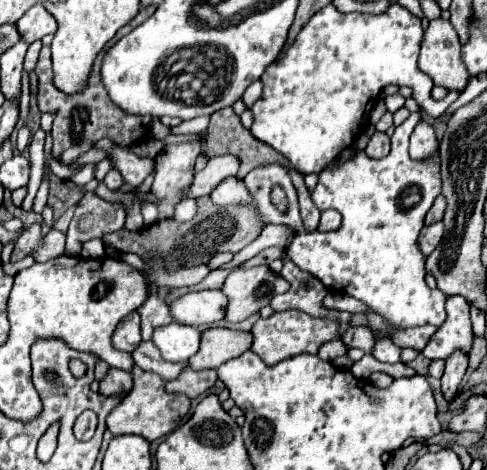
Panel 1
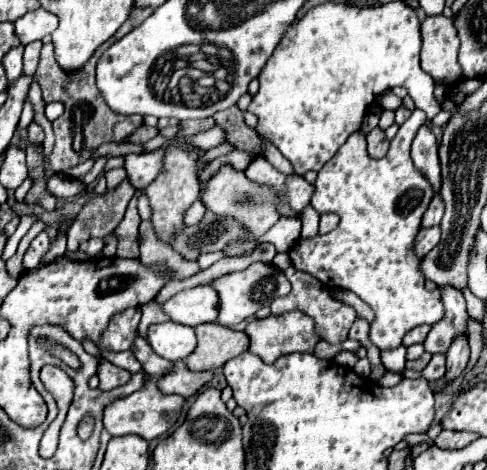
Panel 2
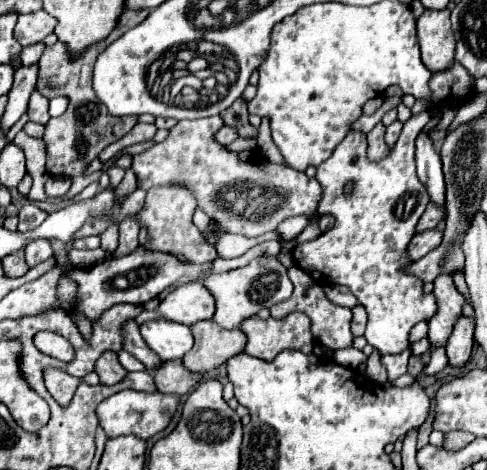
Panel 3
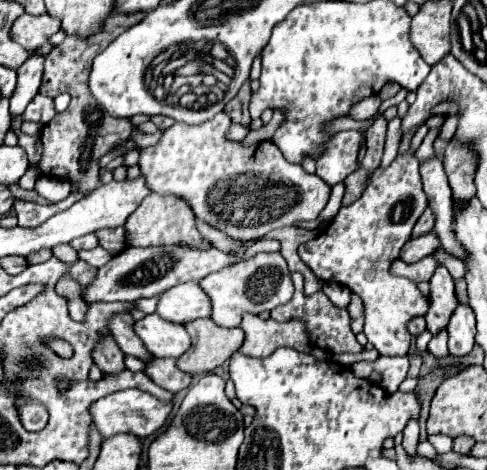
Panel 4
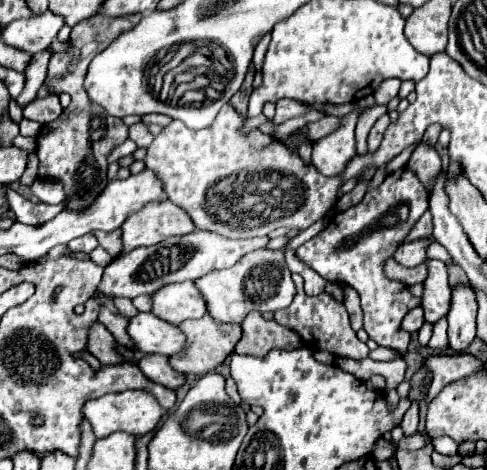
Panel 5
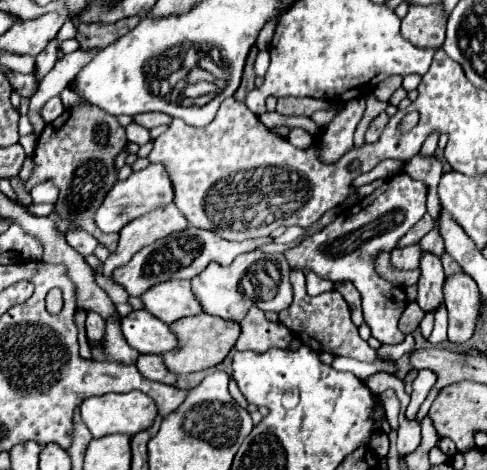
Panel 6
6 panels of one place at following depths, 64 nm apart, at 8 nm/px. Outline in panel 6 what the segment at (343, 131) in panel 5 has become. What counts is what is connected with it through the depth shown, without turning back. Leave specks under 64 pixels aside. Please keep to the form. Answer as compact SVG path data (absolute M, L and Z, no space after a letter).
M356 98L356 100L350 100L346 102L344 110L328 124L324 136L322 136L322 160L330 160L330 162L336 162L338 156L342 156L346 152L346 148L350 150L352 146L352 136L354 136L354 130L360 122L360 118L364 116L364 98Z

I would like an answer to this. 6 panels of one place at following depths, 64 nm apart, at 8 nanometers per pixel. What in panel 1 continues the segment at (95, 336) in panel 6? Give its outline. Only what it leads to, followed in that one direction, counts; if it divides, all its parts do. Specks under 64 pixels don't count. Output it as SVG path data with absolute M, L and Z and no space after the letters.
M110 368L108 374L100 380L100 392L106 396L118 394L118 392L130 392L132 388L132 374L124 370Z

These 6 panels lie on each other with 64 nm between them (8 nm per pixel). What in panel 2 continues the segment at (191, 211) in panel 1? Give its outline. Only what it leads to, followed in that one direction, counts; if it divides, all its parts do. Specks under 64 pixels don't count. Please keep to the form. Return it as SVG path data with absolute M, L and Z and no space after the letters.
M198 200L198 202L194 202L190 208L188 208L188 212L186 212L186 218L188 218L188 226L196 226L202 218L204 218L204 214L206 214L206 208L204 208L204 204Z

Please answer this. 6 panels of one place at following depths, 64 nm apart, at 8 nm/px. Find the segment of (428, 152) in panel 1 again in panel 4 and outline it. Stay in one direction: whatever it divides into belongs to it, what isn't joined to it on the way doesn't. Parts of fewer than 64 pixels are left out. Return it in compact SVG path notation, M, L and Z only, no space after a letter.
M438 158L424 162L420 166L420 176L422 176L424 192L428 196L428 206L436 216L434 232L438 234L442 248L466 264L468 252L464 244L460 244L460 240L456 238L454 214L452 214L452 190L448 186L448 178L442 168L442 162Z

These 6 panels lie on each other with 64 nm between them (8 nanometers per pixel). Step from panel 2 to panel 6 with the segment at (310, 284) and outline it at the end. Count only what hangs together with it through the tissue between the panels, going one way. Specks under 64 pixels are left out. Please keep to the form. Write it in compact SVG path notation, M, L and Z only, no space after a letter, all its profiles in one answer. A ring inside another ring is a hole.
M292 270L290 282L293 289L293 301L290 308L286 308L278 314L280 324L290 328L304 344L310 344L316 352L330 352L334 356L352 356L352 354L356 354L356 360L360 360L360 362L380 360L378 350L370 348L370 344L360 338L356 324L352 324L348 302L344 300L344 296L340 296L340 292L332 290L332 292L324 292L320 296L310 296L306 292L306 282L304 282L302 271ZM342 350L348 350L348 352L342 352Z

